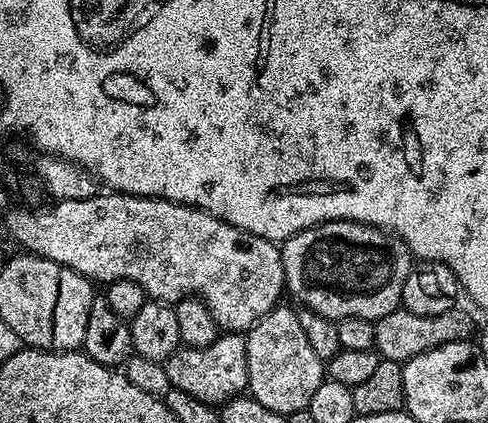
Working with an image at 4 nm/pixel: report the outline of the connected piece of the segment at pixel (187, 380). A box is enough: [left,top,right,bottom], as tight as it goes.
[163,333,248,405]

